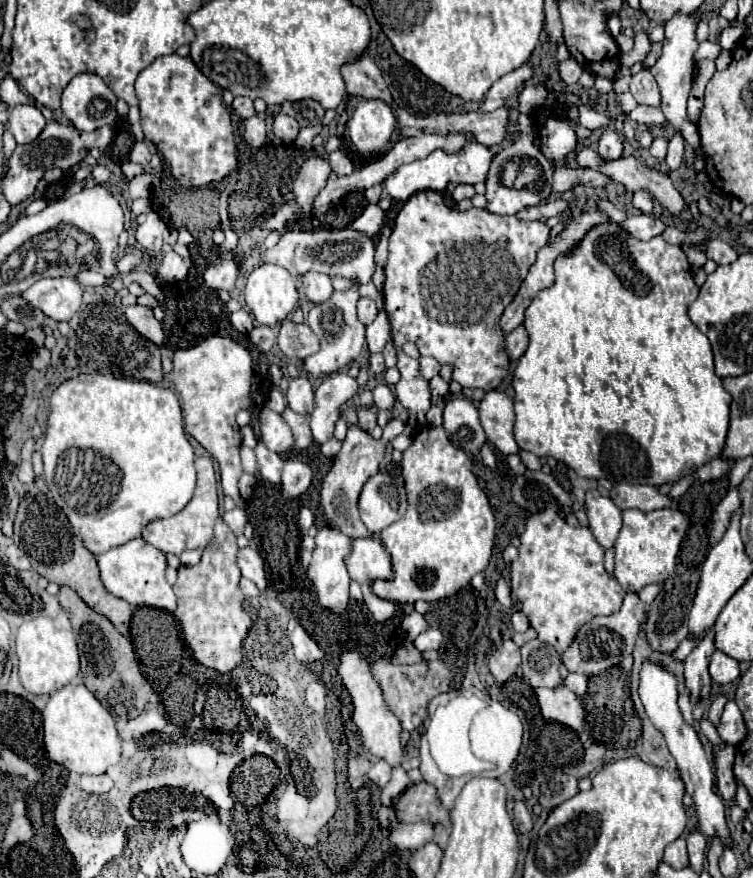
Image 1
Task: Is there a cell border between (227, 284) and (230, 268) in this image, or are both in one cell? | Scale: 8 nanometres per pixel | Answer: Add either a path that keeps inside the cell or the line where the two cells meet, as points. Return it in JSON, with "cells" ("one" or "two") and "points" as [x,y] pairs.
{"cells":"one","points":[[229,276]]}

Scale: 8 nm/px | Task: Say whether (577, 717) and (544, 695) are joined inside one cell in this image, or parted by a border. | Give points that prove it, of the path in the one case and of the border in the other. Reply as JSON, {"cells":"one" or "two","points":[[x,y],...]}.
{"cells":"one","points":[[560,706]]}

